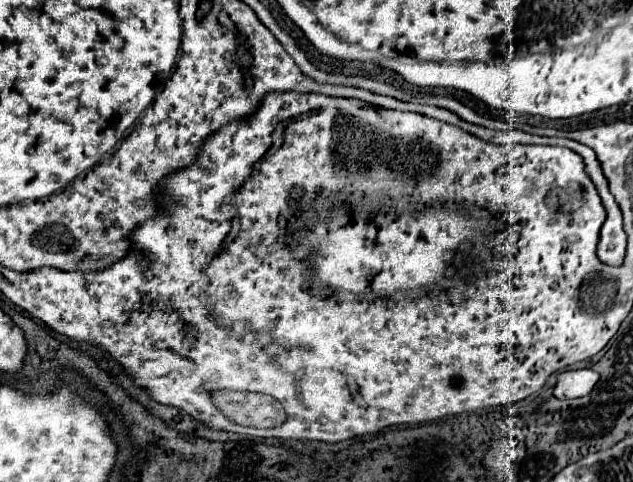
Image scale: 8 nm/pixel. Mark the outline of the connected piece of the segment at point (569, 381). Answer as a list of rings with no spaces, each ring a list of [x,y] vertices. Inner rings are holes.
[[[582,368],[582,370],[564,370],[558,372],[558,382],[554,386],[554,396],[558,400],[572,400],[572,398],[580,398],[586,396],[598,382],[598,374],[590,368]]]

